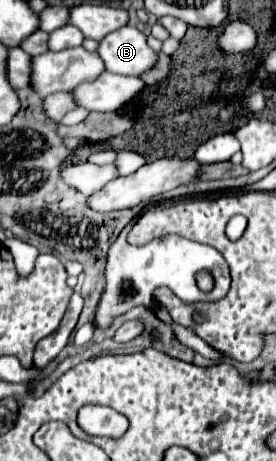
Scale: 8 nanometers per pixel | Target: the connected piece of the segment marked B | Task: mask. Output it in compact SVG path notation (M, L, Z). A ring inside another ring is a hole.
M131 25L109 33L99 43L97 53L105 61L107 71L119 75L141 77L157 63L157 53L147 45L145 33Z

